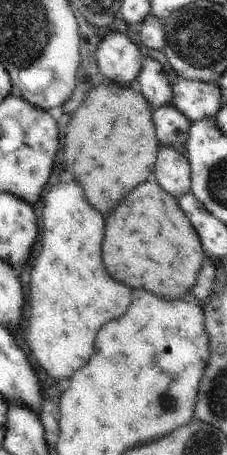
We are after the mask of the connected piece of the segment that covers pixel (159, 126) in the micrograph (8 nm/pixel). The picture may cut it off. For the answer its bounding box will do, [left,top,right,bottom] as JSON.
[154,103,191,153]

